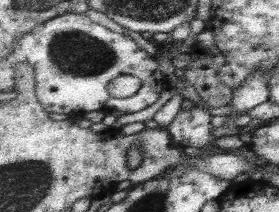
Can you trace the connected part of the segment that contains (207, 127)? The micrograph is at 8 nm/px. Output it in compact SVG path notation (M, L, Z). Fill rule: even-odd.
M192 105L184 108L168 126L164 127L171 137L182 146L191 146L201 150L209 149L215 141L213 137L213 116L205 108Z

